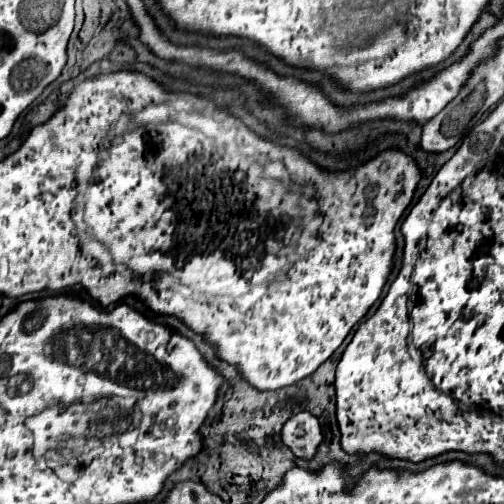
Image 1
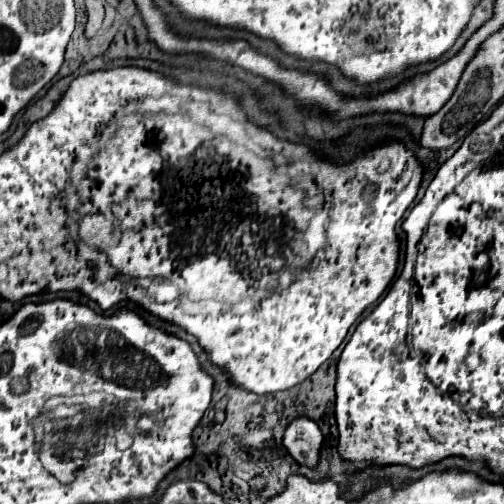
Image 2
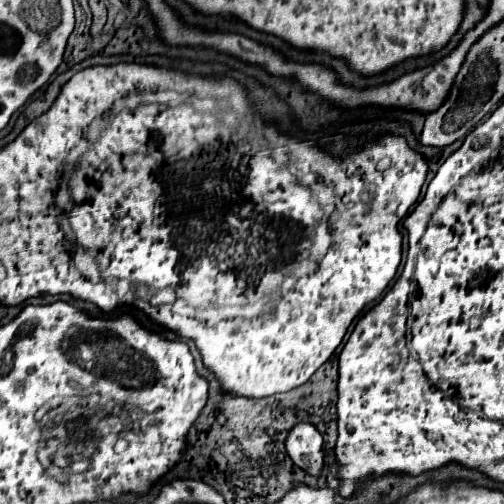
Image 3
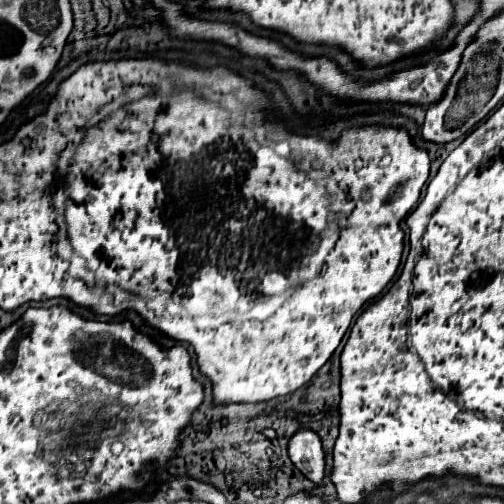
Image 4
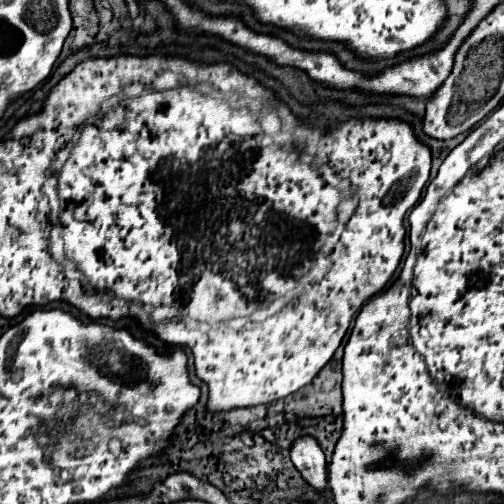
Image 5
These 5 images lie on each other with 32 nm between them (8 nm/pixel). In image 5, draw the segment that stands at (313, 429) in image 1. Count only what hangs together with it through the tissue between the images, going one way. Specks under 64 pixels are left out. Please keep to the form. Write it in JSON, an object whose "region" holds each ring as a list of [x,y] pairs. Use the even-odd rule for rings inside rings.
{"region":[[[302,438],[296,448],[292,448],[292,462],[302,474],[302,478],[318,492],[324,494],[328,490],[326,484],[326,460],[316,440]]]}

